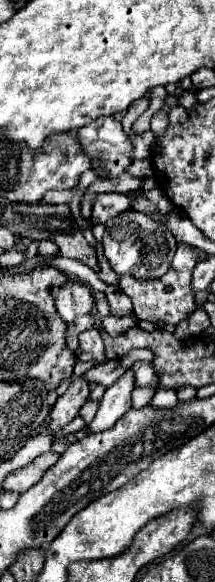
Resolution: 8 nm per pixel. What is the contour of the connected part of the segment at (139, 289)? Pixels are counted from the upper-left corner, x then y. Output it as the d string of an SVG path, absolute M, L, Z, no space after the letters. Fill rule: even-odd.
M179 244L175 250L173 264L169 266L169 272L157 280L137 280L135 276L119 276L119 288L133 300L133 314L139 320L149 322L165 322L165 324L179 324L185 320L193 310L197 310L195 292L191 288L193 280L193 268L197 264L197 252L199 248L191 244Z

